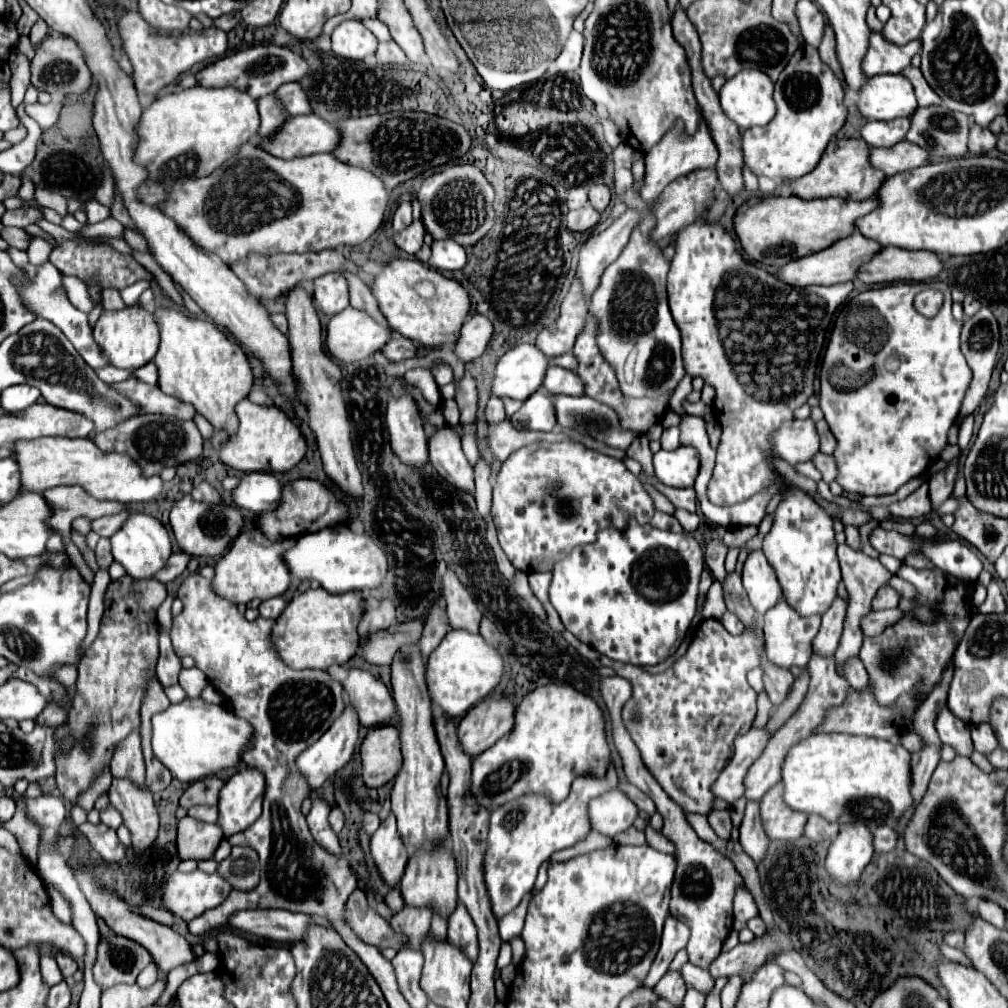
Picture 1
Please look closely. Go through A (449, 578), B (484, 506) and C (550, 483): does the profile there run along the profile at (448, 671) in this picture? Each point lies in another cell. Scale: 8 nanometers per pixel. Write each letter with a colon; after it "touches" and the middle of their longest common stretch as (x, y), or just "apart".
A: touches (466, 630)
B: apart
C: apart

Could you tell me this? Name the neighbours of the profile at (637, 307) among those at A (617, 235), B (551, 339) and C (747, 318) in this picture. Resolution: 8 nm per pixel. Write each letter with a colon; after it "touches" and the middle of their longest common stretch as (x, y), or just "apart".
A: touches (603, 272)
B: touches (588, 306)
C: touches (673, 318)

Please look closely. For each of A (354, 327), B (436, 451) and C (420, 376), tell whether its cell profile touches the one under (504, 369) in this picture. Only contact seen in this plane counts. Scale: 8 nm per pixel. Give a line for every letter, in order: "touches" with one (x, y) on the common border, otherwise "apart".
A: apart
B: apart
C: apart

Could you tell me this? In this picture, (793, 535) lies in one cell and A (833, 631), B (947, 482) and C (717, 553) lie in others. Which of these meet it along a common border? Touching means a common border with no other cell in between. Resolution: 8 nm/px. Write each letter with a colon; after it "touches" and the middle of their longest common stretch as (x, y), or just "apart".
A: touches (830, 606)
B: apart
C: apart

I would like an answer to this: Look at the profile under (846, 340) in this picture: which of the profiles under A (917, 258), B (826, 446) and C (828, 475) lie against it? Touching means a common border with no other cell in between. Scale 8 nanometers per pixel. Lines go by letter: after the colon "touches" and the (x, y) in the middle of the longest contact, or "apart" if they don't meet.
A: touches (910, 281)
B: touches (831, 434)
C: touches (835, 466)

